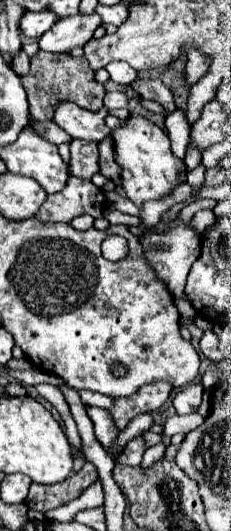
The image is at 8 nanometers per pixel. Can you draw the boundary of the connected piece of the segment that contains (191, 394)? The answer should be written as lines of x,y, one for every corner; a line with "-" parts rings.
192,383
186,389
182,389
176,397
174,397
174,407
176,411
182,413
192,413
198,409
202,401
202,385
200,383

